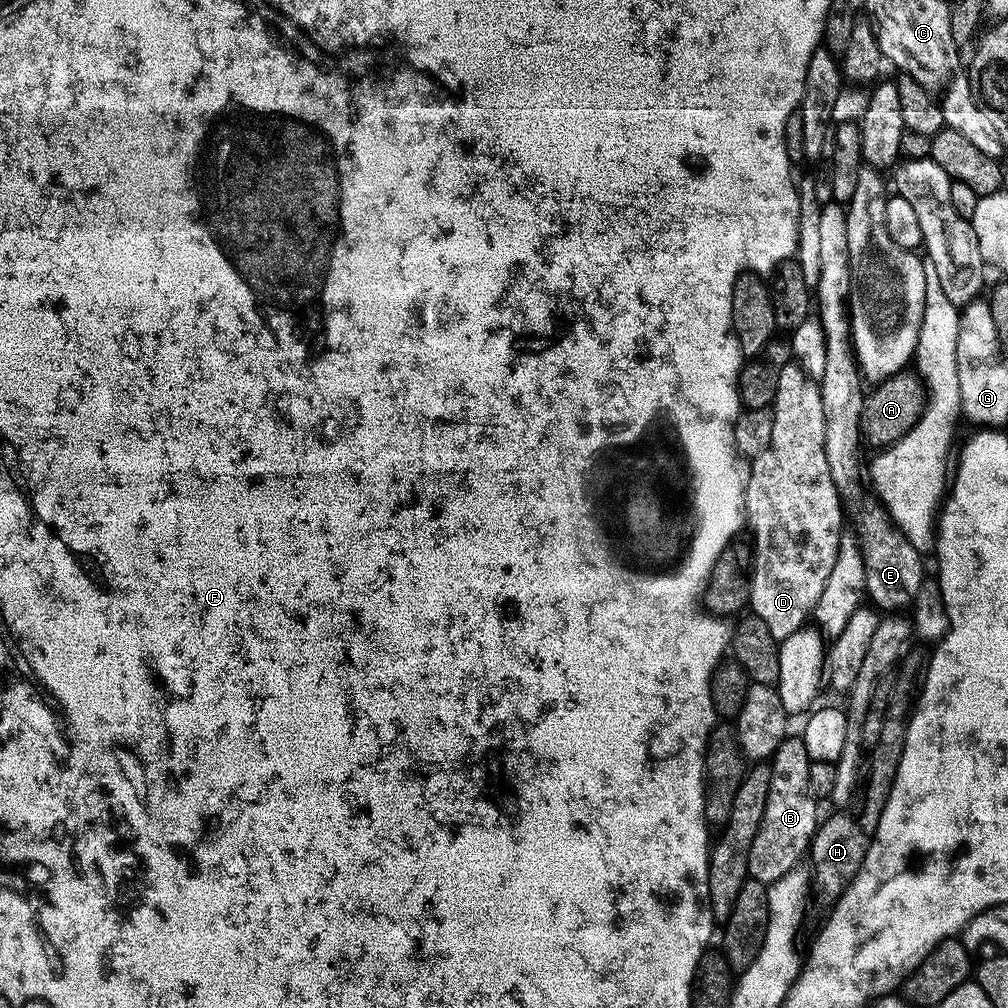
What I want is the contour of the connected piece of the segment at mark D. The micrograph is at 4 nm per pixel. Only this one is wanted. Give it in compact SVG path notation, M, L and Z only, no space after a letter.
M780 384L780 416L778 427L772 439L768 451L764 452L763 457L756 463L753 478L744 487L744 514L746 517L747 531L752 531L752 540L756 543L756 549L752 552L752 564L750 560L750 583L748 599L750 608L758 618L766 622L768 630L777 641L790 638L802 627L805 627L807 618L815 609L818 598L822 598L822 590L826 590L826 578L830 578L830 570L834 570L834 562L838 558L838 546L840 537L845 531L844 512L840 509L840 499L842 493L834 486L834 478L830 478L830 462L826 460L826 446L824 445L824 411L822 410L822 400L816 400L816 396L784 396L784 384Z

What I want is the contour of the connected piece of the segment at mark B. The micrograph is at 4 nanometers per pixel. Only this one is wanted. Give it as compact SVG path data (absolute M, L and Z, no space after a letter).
M789 735L770 758L772 777L770 778L770 794L766 798L766 814L762 814L762 826L758 826L758 834L754 834L754 846L750 846L748 859L748 874L751 879L762 882L765 886L772 884L778 878L790 874L801 863L800 858L809 851L812 837L816 835L818 819L816 820L817 797L812 794L810 786L810 766L812 759L806 754L806 746L799 735Z

